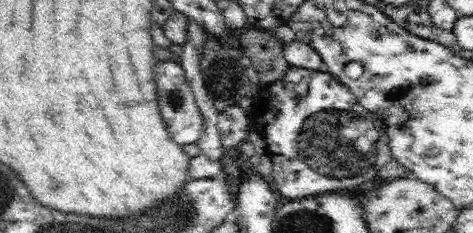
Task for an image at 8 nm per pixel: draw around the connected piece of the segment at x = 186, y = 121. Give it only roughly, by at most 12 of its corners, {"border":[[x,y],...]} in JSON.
{"border":[[158,60],[160,112],[172,140],[196,144],[203,116],[182,63]]}

